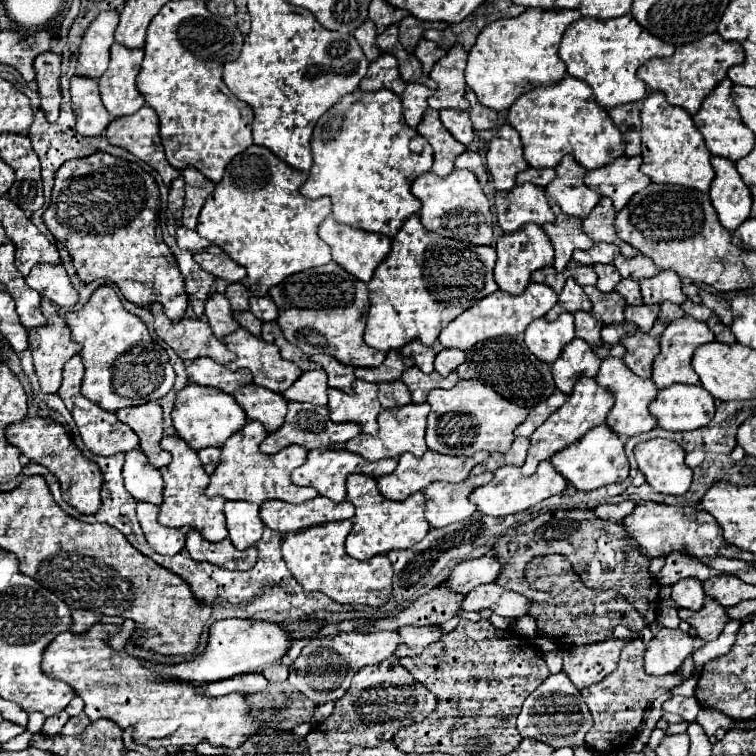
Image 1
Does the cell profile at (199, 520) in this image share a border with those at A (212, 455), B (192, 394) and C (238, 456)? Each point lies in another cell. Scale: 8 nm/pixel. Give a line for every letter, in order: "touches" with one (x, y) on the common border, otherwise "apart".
A: touches (202, 464)
B: touches (185, 442)
C: touches (213, 495)

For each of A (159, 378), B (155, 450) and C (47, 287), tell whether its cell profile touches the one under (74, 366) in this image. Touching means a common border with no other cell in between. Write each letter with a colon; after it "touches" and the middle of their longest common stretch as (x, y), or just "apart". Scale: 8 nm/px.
A: touches (84, 395)
B: touches (129, 428)
C: apart

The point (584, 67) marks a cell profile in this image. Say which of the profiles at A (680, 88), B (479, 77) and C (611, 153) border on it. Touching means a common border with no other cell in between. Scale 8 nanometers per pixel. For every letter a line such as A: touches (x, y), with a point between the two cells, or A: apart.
A: touches (650, 59)
B: touches (560, 42)
C: touches (590, 87)

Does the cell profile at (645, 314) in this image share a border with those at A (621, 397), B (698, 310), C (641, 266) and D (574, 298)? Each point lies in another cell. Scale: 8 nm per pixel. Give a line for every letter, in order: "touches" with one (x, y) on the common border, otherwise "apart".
A: apart
B: apart
C: apart
D: apart

